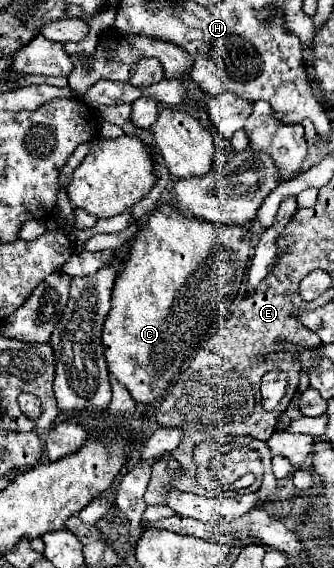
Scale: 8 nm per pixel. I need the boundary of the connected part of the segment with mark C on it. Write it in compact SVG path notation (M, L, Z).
M161 204L149 216L143 230L137 232L127 256L127 264L117 276L111 310L103 324L103 350L109 368L109 376L123 384L131 398L141 404L151 404L167 392L171 380L179 368L203 348L203 340L221 328L231 316L231 306L239 296L239 288L245 276L247 260L251 256L251 236L243 228L231 228L225 224L207 224L205 220L191 220L191 216L179 216L171 204Z

